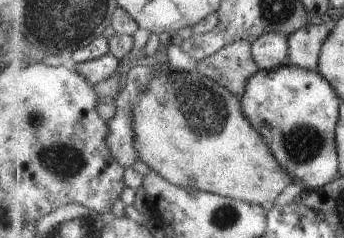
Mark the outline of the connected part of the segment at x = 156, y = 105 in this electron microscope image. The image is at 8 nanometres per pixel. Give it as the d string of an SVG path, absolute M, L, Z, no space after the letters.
M198 69L191 72L170 72L165 74L160 72L156 74L148 87L144 90L143 96L136 102L133 109L133 128L135 131L135 146L138 150L139 158L150 167L151 170L158 172L164 176L170 183L179 186L180 188L187 188L188 190L204 190L205 192L212 192L223 196L228 196L237 200L242 200L250 203L257 203L263 205L269 212L272 206L277 203L278 195L282 194L282 189L290 183L296 182L294 177L288 173L283 165L276 159L273 151L267 144L265 137L250 123L247 115L243 112L241 98L235 93L232 93L227 87L220 85L217 80L213 80Z

